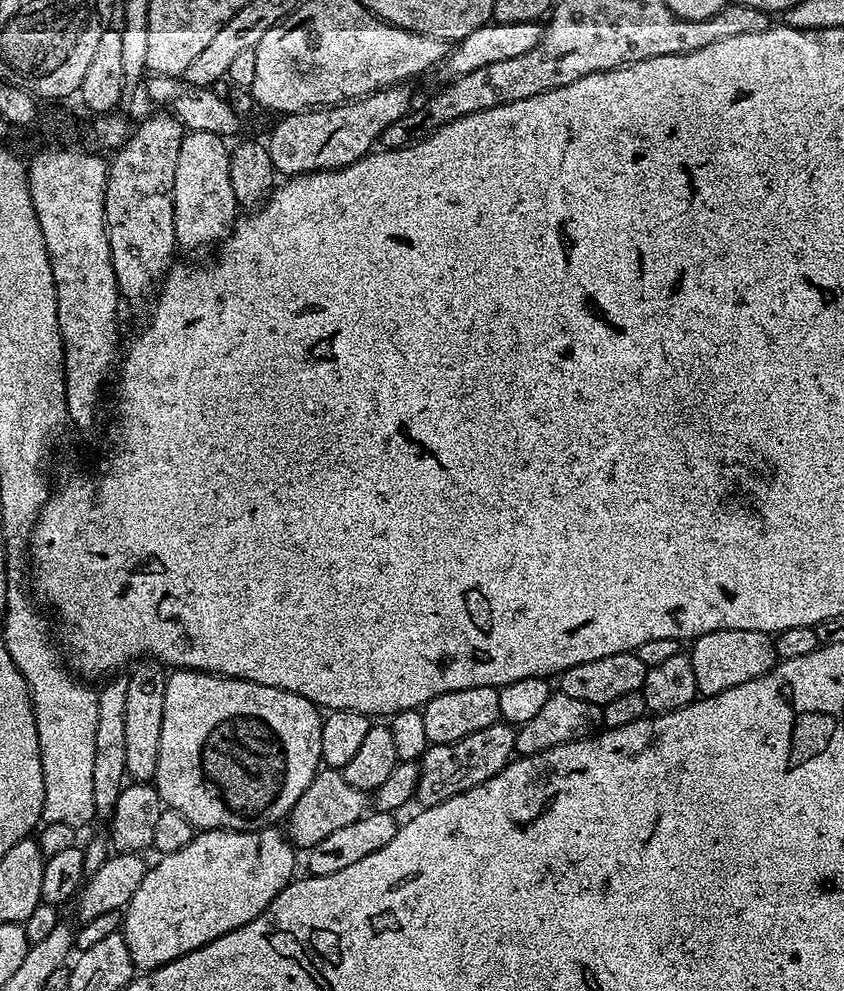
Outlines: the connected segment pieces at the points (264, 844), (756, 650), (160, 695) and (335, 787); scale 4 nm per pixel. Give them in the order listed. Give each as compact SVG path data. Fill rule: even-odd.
M269 826L256 832L204 830L182 850L160 856L122 912L124 941L137 969L161 968L258 918L297 875L295 854L285 833Z
M723 628L696 637L690 648L694 682L701 697L722 694L722 690L730 690L730 686L742 686L742 682L766 674L778 663L775 639L767 631Z
M140 662L132 670L133 672L127 673L126 676L128 682L126 686L126 770L133 781L148 782L155 777L158 766L158 746L162 742L162 710L166 706L166 672L156 662Z
M321 767L317 771L316 777L310 782L310 786L306 786L306 790L302 790L302 798L298 798L298 802L294 802L294 806L287 814L287 839L297 849L312 848L318 842L322 842L322 838L334 834L334 830L342 830L342 826L350 826L350 822L365 815L369 804L370 800L366 793L350 786L350 782L346 782L343 771Z

